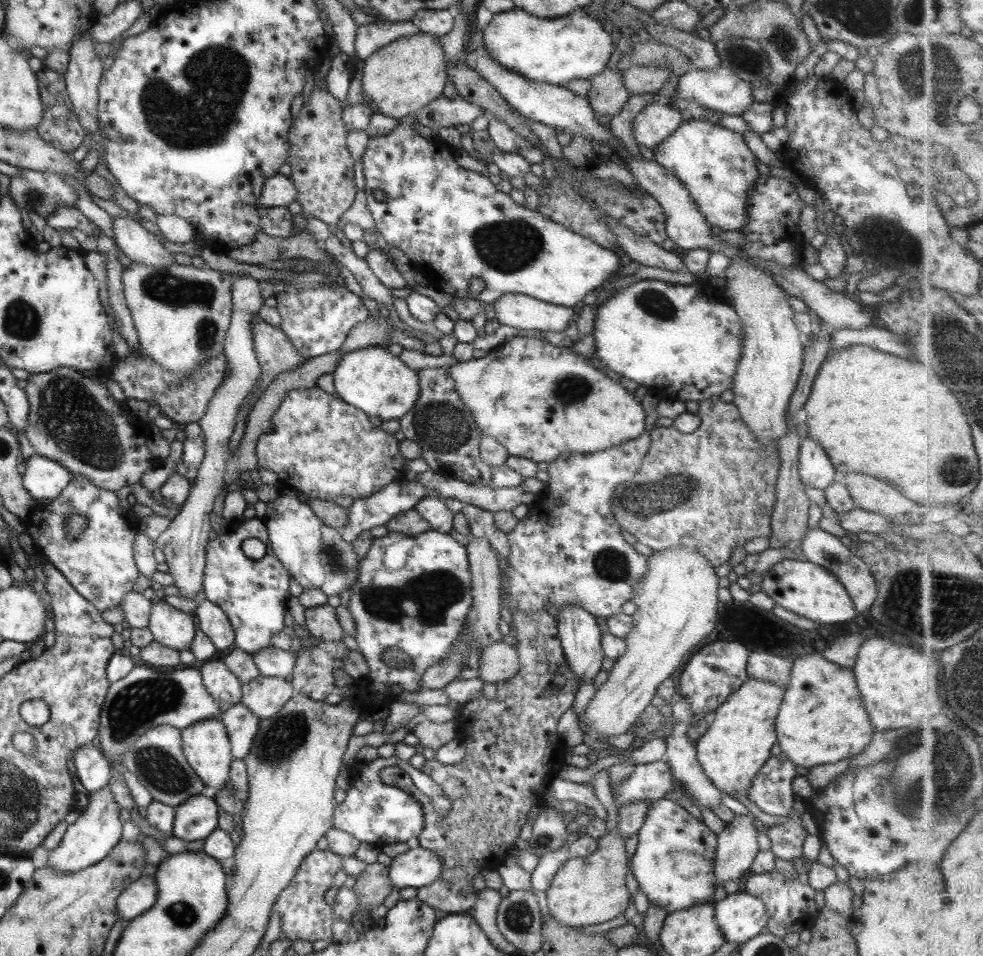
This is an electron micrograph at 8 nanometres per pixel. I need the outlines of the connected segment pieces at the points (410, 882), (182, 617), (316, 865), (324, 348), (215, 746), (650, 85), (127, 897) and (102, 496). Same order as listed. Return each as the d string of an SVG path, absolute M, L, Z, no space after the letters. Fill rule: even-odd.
M412 844L409 850L392 858L387 868L394 888L421 888L439 878L441 862L431 850Z
M159 601L150 604L150 616L146 630L152 635L154 642L179 652L188 650L196 626L189 614Z
M311 850L302 858L301 865L297 868L289 884L277 894L273 908L278 912L281 920L280 931L289 940L314 940L331 939L331 926L333 921L332 906L326 904L323 898L325 891L331 886L333 876L342 869L342 857L329 850Z
M285 284L284 292L274 296L281 318L278 327L293 344L297 354L301 354L303 361L339 350L351 328L368 317L361 298L342 284L341 288L331 291L316 288L297 290L294 286Z
M214 717L187 726L180 731L180 737L183 756L199 780L205 784L204 793L210 794L219 790L225 784L227 774L229 774L229 762L232 760L230 742L220 719Z
M633 65L625 68L619 75L624 81L628 97L631 97L633 94L644 95L658 92L669 79L671 70L665 66Z
M142 875L127 885L115 899L117 912L120 918L135 918L153 906L155 897L157 886L152 875Z
M75 474L71 476L69 483L65 485L57 498L54 498L48 505L38 504L31 508L23 521L24 535L30 537L41 556L45 557L63 575L77 594L85 598L85 601L88 601L99 613L119 606L122 597L132 591L138 575L133 558L135 531L129 527L127 511L119 505L115 492L97 488L88 478ZM67 515L81 515L85 518L85 530L81 530L77 538L69 538L69 534L65 532Z

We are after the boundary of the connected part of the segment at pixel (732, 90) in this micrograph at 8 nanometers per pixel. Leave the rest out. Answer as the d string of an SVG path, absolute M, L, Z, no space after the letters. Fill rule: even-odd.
M717 66L713 70L689 68L677 78L674 96L680 100L693 100L701 107L725 115L741 115L752 104L751 89L753 85L737 78L731 70Z

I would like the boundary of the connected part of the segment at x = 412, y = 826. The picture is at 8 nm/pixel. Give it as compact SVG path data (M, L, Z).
M395 755L389 758L377 757L372 762L353 766L352 781L345 791L345 798L339 804L335 804L333 810L333 828L345 831L353 838L357 838L360 842L367 842L367 844L377 844L378 841L383 845L393 844L393 842L413 843L423 829L423 810L419 802L411 795L379 779L377 774L385 766L397 766L407 773L415 788L427 798L431 798L431 804L439 815L446 815L449 812L449 799L441 793L441 789L435 783L431 782L431 778L425 775L424 771L411 767L408 761L401 761Z

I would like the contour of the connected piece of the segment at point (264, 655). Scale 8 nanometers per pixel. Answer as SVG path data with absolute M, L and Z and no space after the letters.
M274 647L257 650L250 656L259 674L287 680L289 676L291 676L296 660L295 656L289 651L280 650Z

